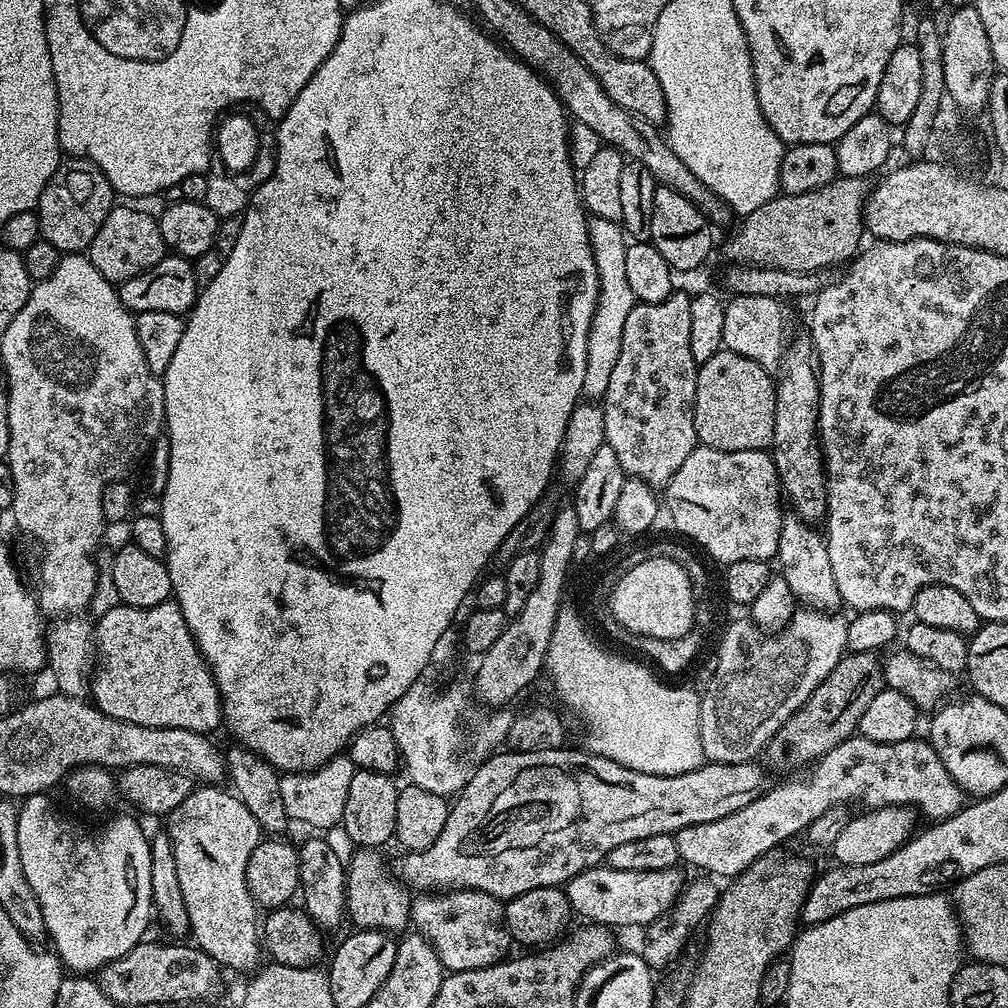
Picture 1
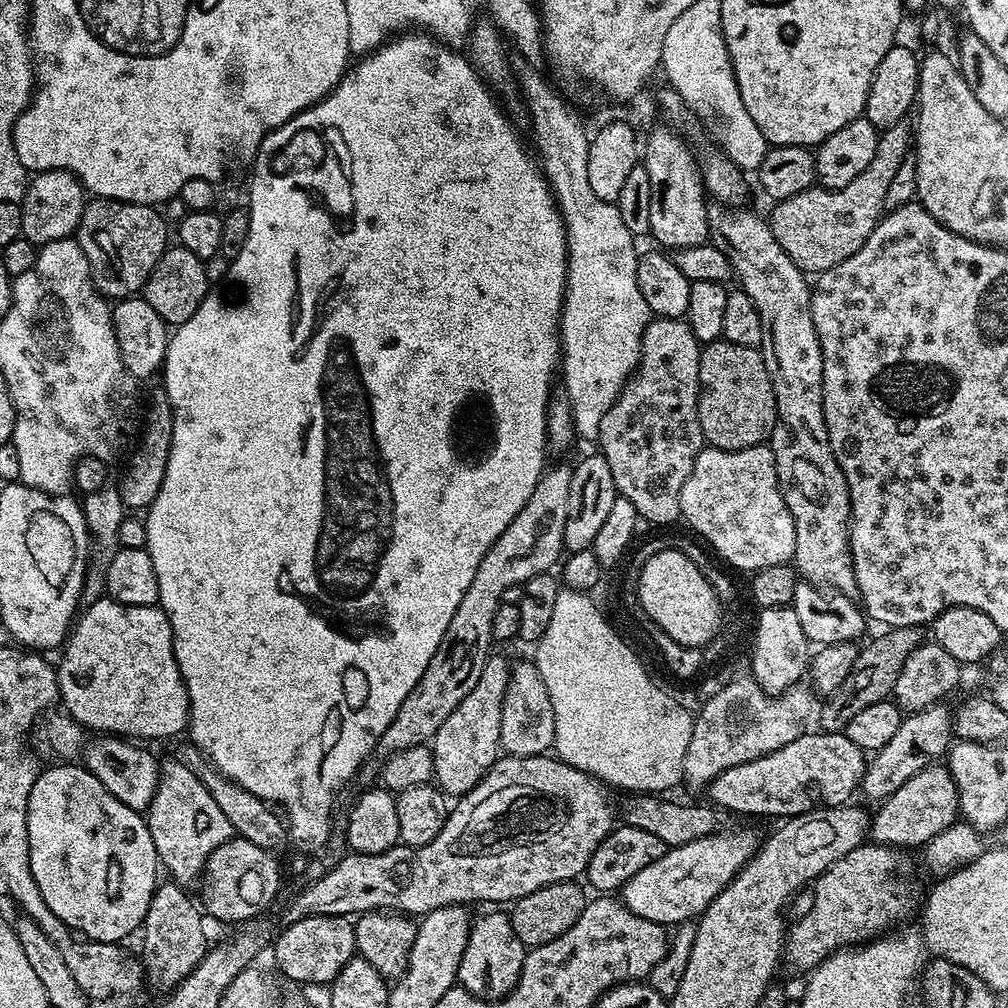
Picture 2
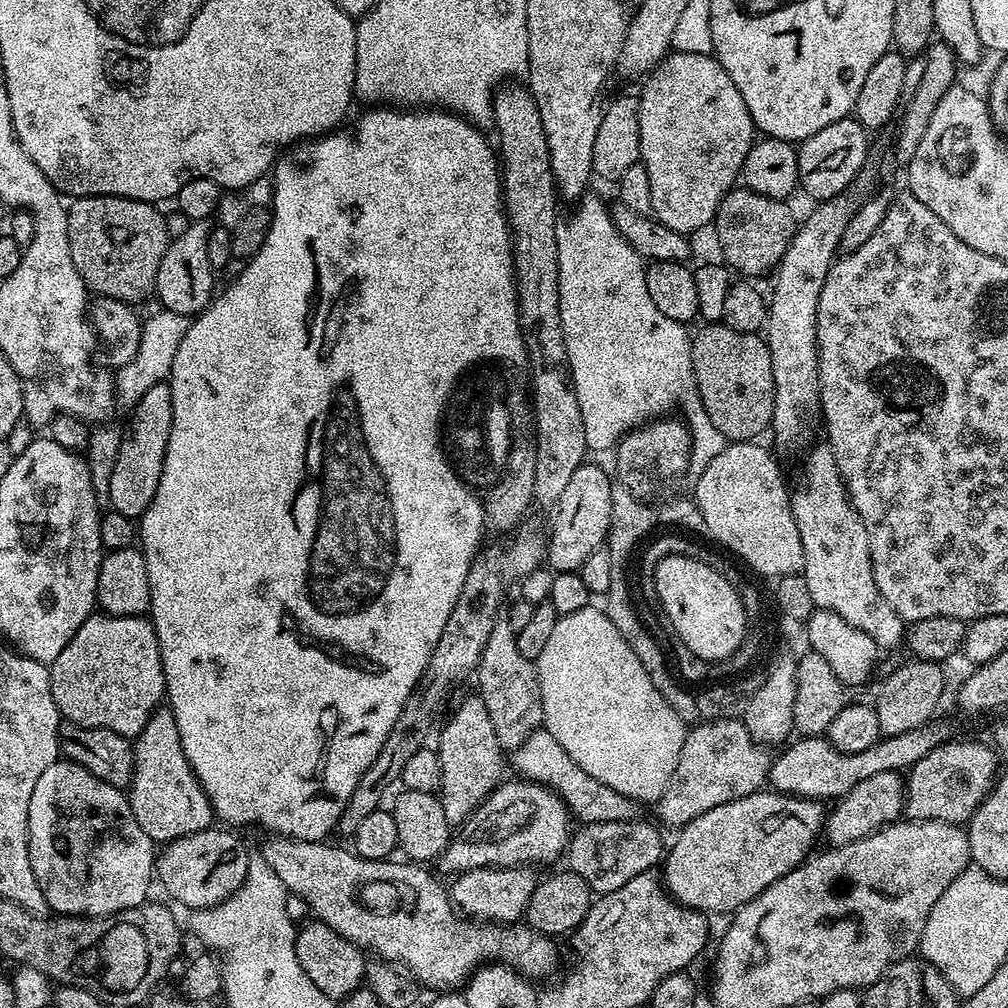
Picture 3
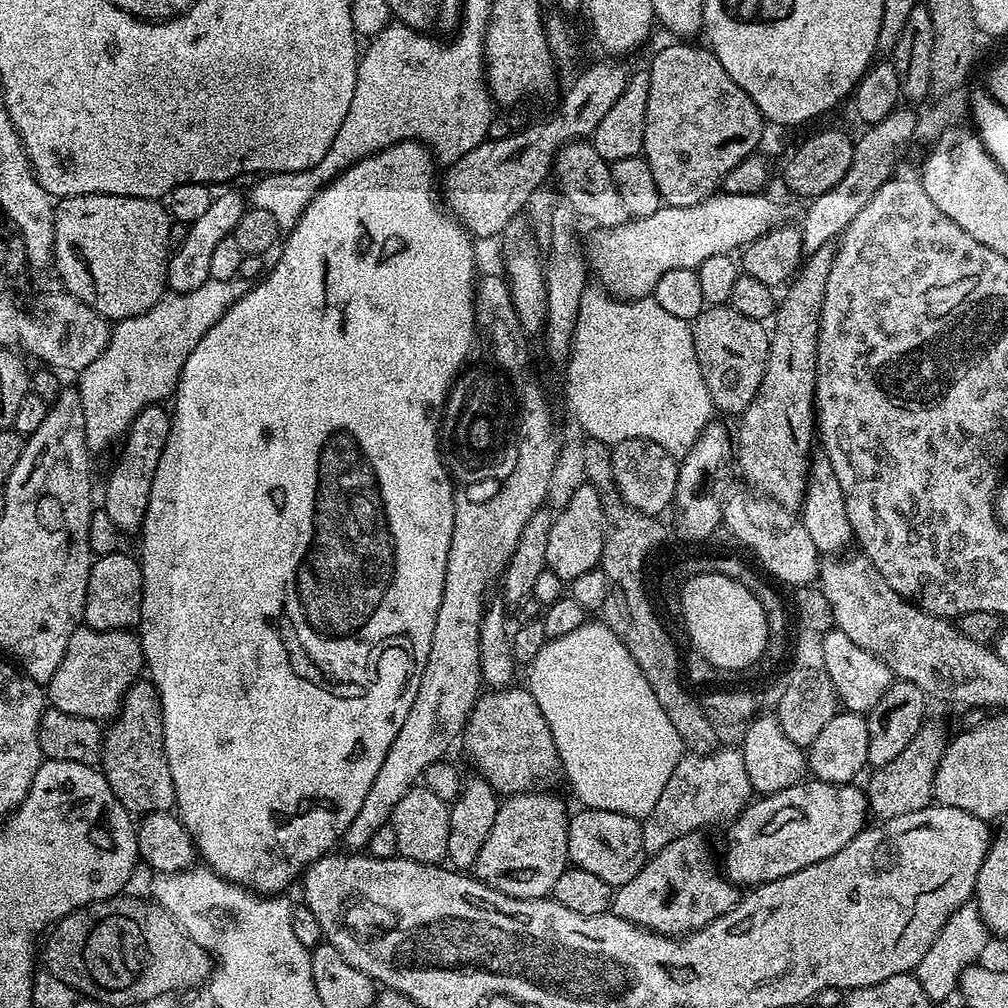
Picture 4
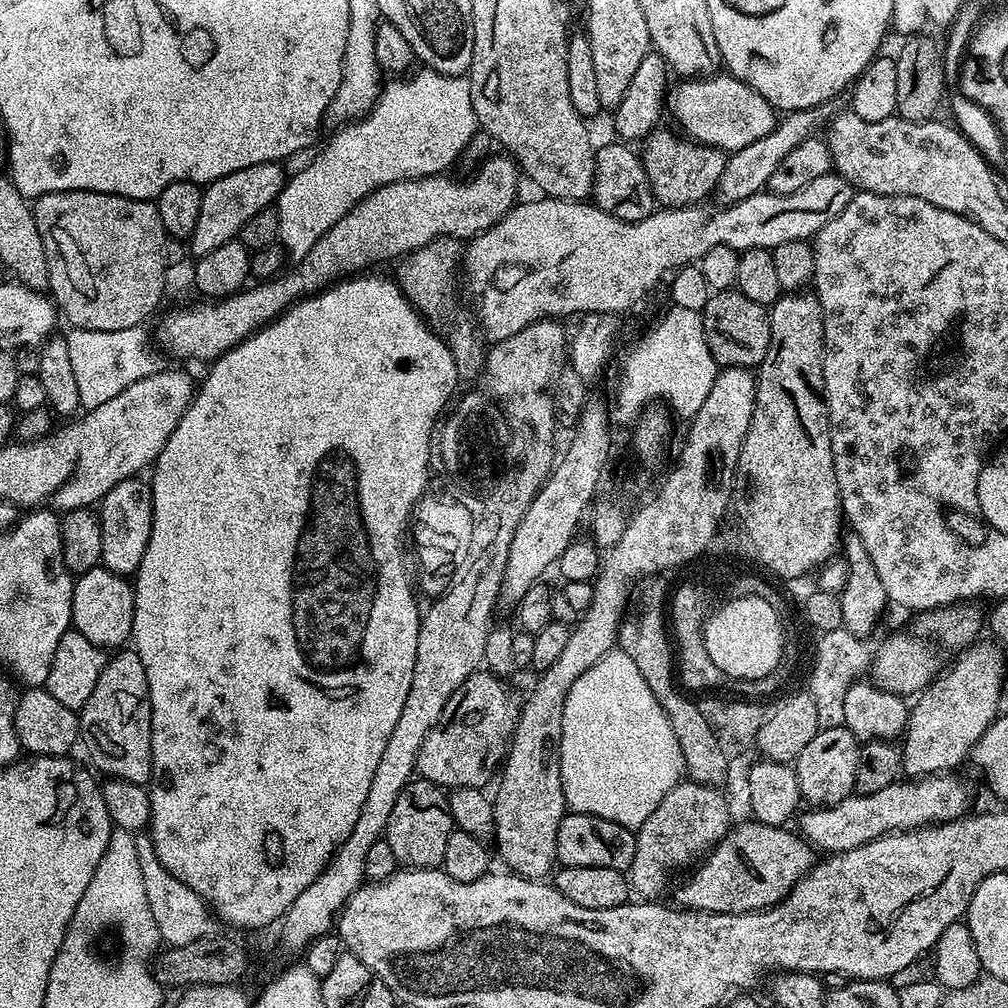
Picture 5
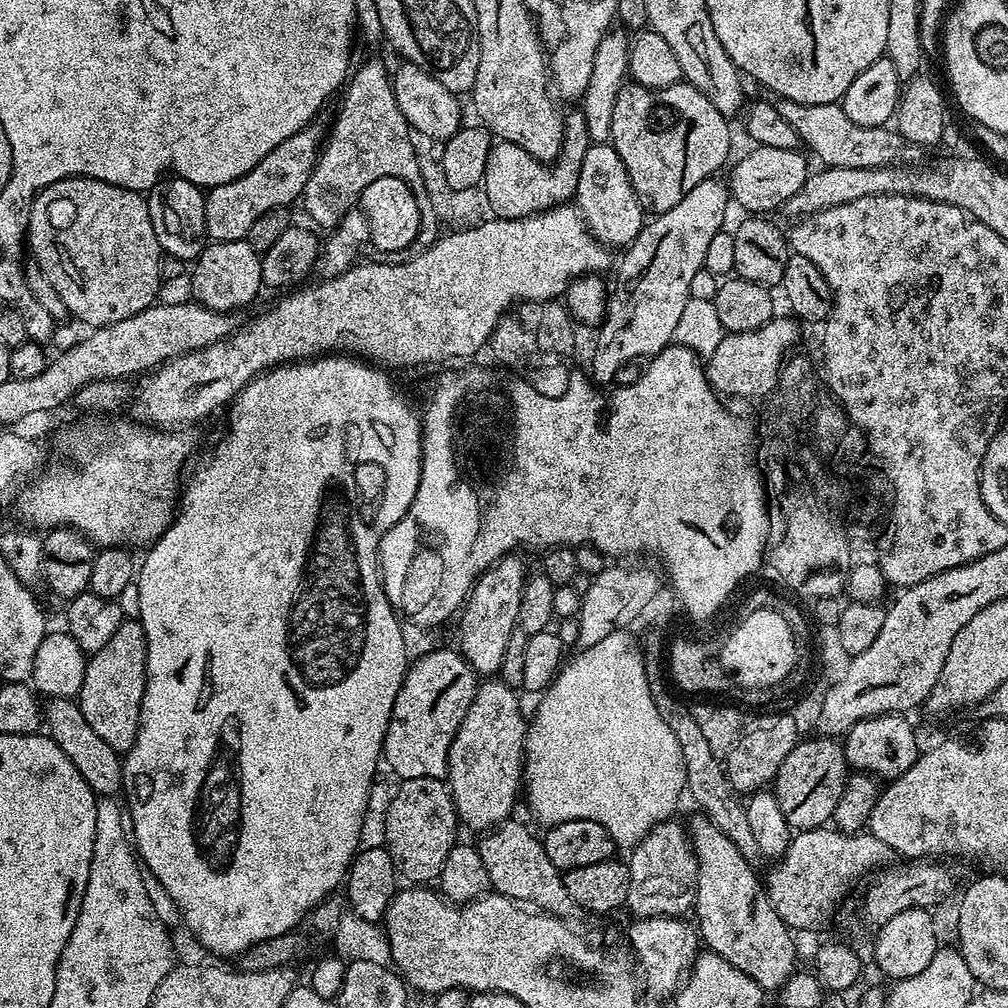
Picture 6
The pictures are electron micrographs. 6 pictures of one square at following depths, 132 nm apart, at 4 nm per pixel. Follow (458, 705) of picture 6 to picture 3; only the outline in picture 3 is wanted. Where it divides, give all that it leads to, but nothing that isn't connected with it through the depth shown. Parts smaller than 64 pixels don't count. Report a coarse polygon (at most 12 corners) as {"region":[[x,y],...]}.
{"region":[[537,730],[517,777],[554,790],[581,825],[641,819],[637,801],[586,774]]}

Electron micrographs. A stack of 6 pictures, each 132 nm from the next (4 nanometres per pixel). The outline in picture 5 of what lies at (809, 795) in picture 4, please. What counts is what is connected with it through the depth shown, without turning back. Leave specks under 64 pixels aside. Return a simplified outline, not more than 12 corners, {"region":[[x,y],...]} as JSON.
{"region":[[956,774],[905,779],[799,817],[813,849],[839,854],[889,832],[958,820]]}

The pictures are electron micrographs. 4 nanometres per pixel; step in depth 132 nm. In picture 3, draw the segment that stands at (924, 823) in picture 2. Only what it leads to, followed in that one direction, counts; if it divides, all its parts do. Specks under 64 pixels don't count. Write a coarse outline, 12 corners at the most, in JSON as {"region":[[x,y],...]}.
{"region":[[953,738],[907,773],[903,815],[971,820],[998,753]]}

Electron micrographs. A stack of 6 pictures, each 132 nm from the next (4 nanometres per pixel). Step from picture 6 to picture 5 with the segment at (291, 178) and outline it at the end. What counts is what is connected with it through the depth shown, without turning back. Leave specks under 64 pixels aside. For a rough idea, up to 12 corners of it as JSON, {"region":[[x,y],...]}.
{"region":[[280,162],[234,170],[207,185],[190,237],[196,258],[237,239],[273,207]]}

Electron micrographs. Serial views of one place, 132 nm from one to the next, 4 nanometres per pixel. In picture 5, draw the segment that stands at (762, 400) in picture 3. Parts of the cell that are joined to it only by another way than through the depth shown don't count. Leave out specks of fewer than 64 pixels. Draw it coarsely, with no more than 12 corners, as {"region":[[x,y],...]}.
{"region":[[712,292],[704,336],[717,365],[755,369],[770,346],[769,309]]}

